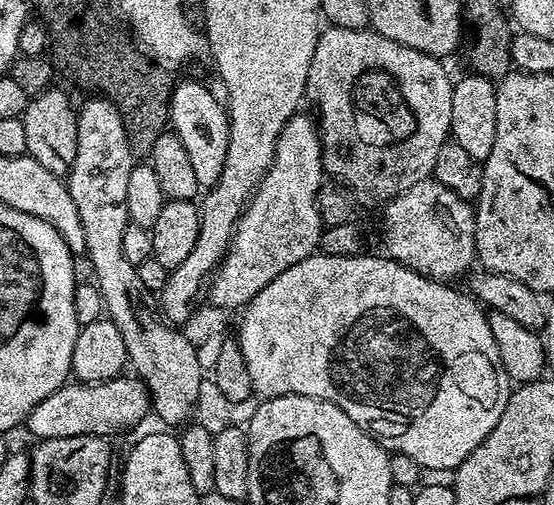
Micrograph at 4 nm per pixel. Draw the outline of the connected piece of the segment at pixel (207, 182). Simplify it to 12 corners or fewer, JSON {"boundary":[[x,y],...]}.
{"boundary":[[198,81],[173,86],[168,121],[199,187],[228,155],[230,115]]}

